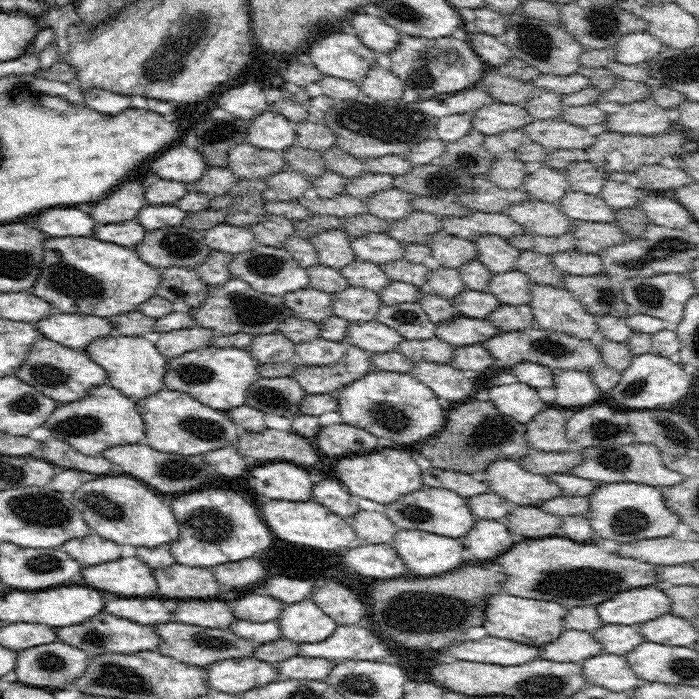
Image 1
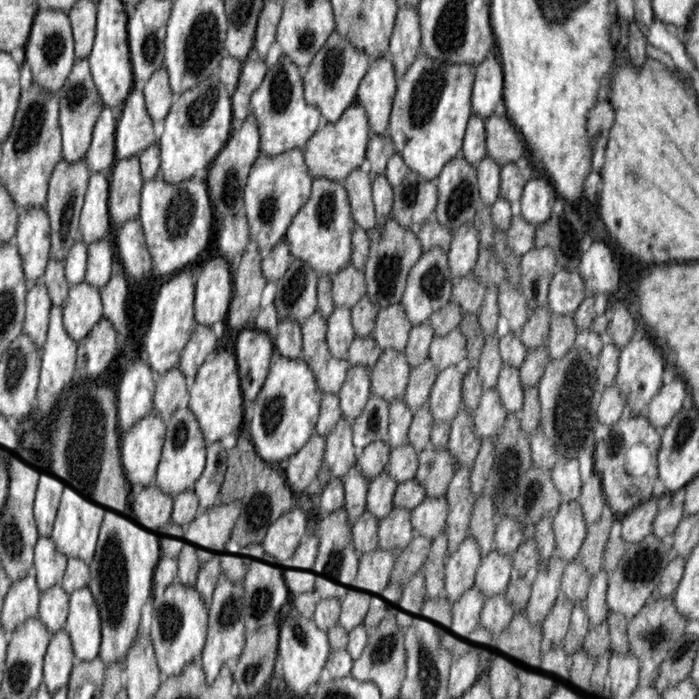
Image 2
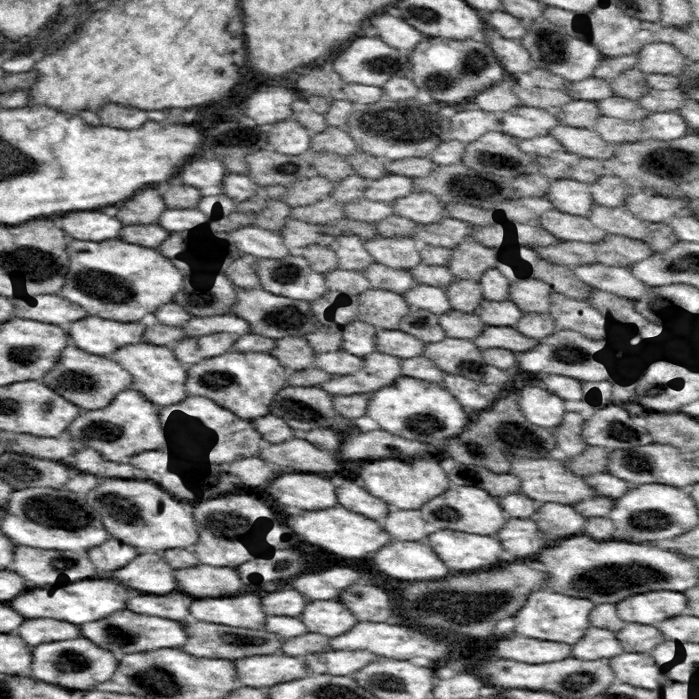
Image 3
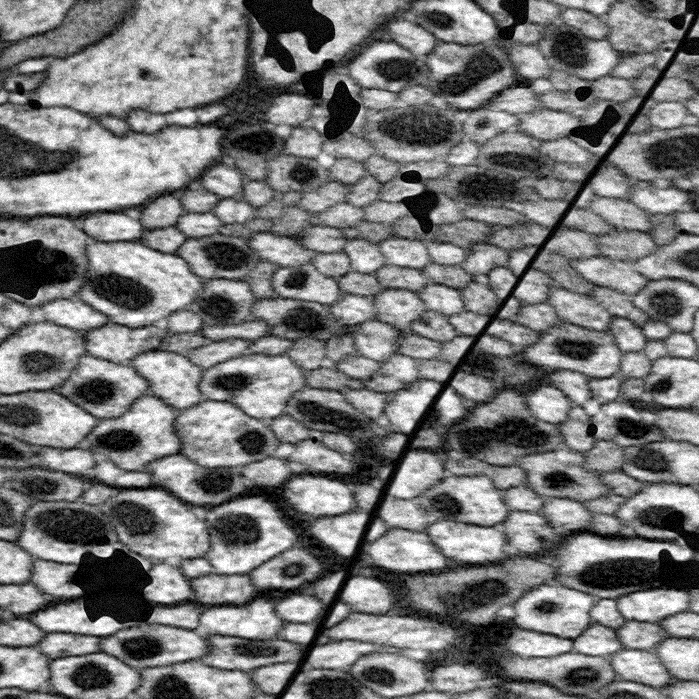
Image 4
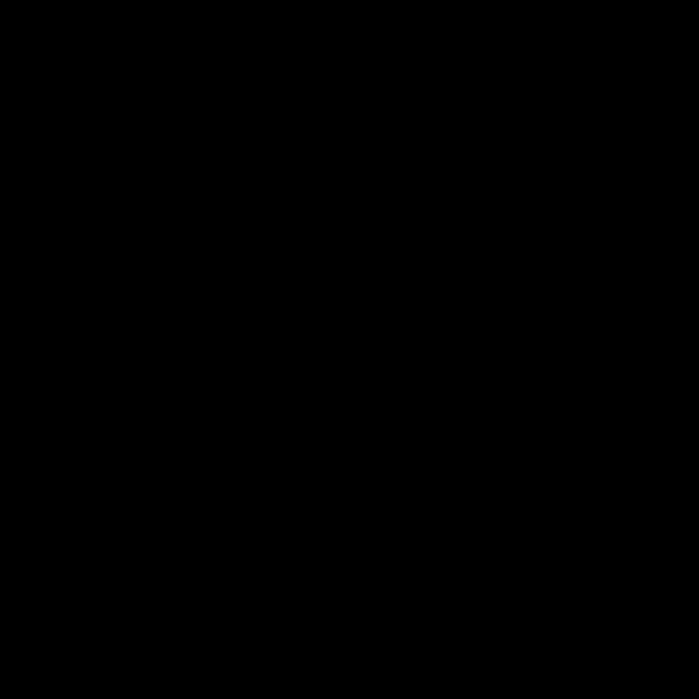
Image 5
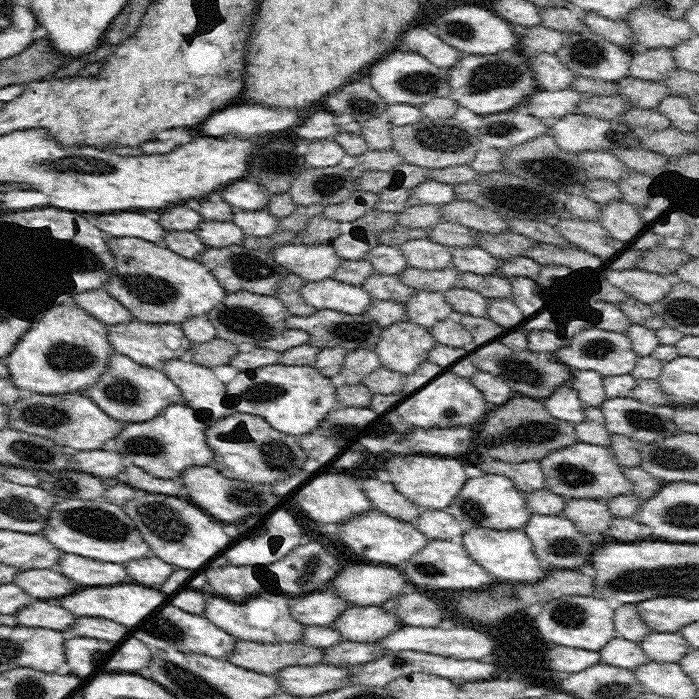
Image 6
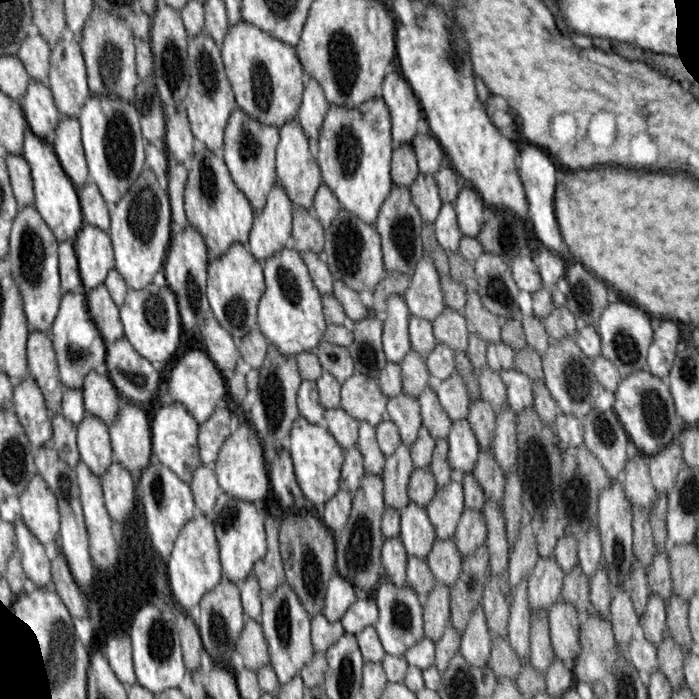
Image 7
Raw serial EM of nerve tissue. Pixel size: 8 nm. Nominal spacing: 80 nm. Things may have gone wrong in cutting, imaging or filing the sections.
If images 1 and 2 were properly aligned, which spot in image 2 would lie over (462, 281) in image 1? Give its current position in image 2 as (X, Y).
(409, 471)

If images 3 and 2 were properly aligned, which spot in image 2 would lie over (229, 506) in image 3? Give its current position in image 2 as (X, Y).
(197, 226)

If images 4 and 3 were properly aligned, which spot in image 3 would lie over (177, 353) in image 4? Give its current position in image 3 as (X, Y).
(172, 350)

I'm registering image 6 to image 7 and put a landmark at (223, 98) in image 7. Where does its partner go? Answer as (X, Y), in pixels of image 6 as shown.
(87, 409)

